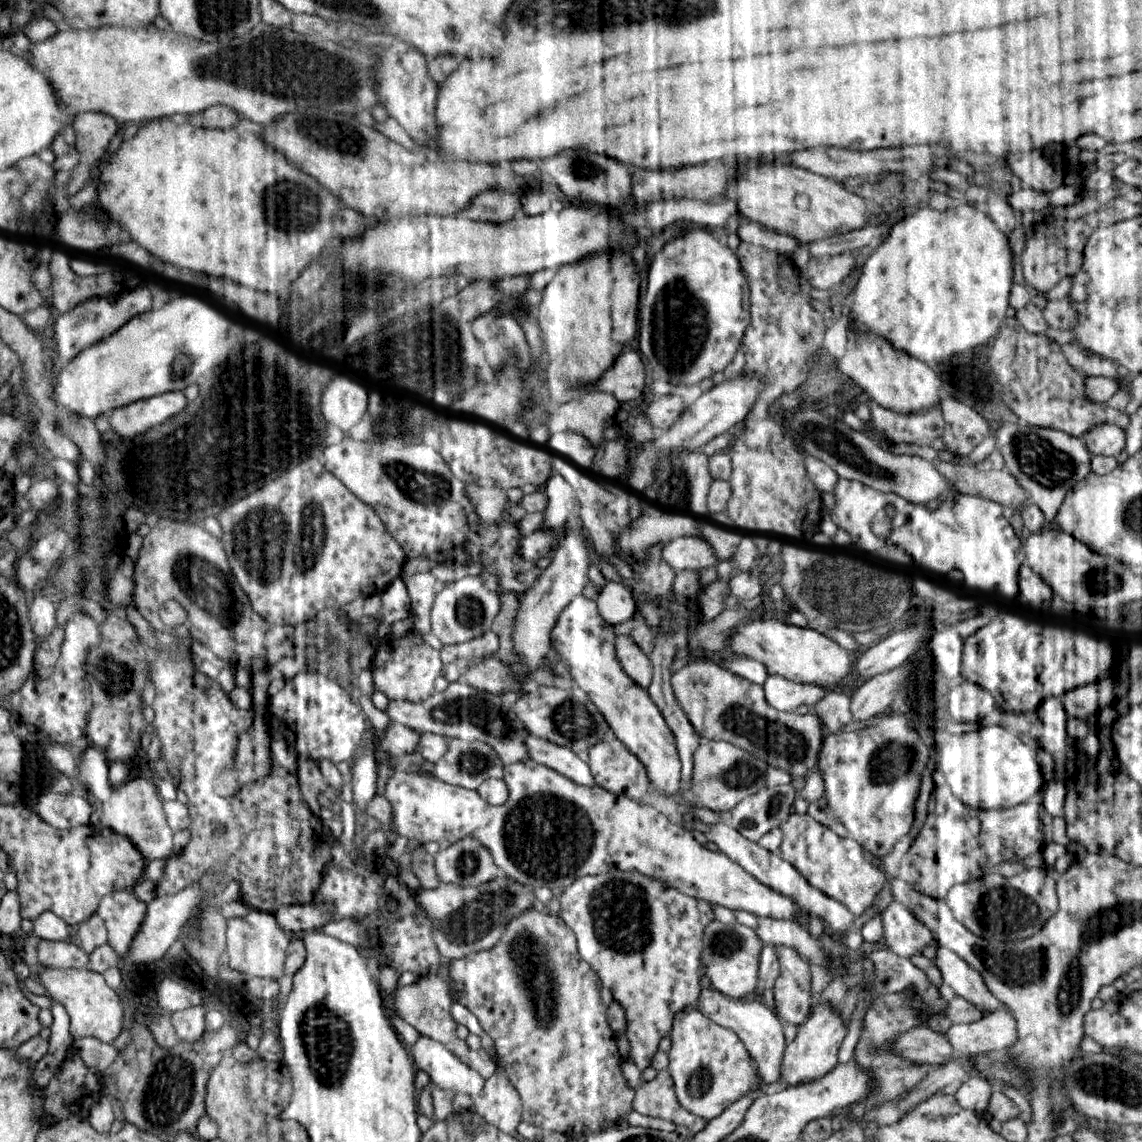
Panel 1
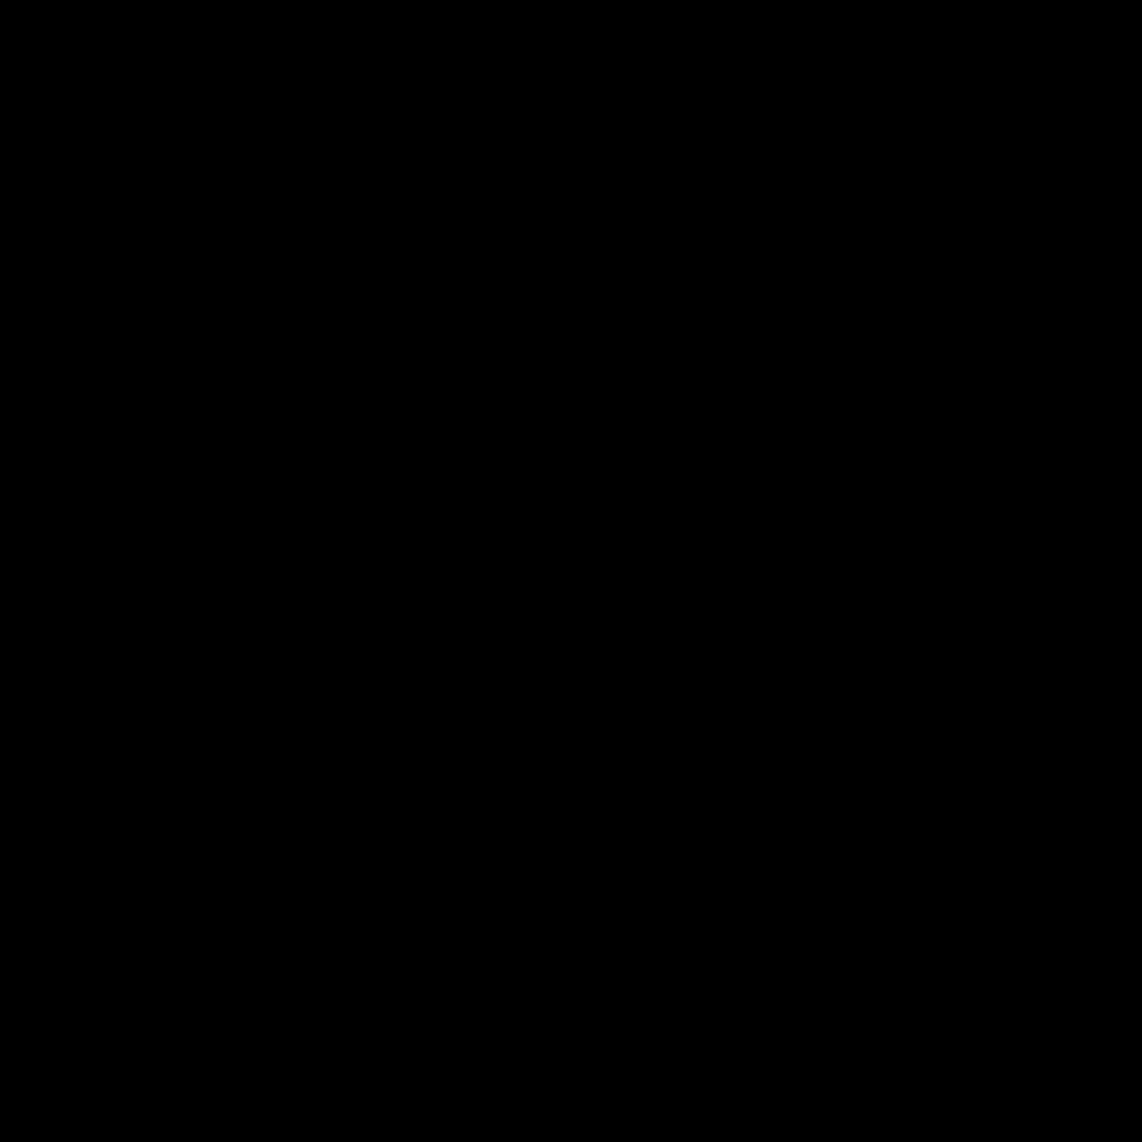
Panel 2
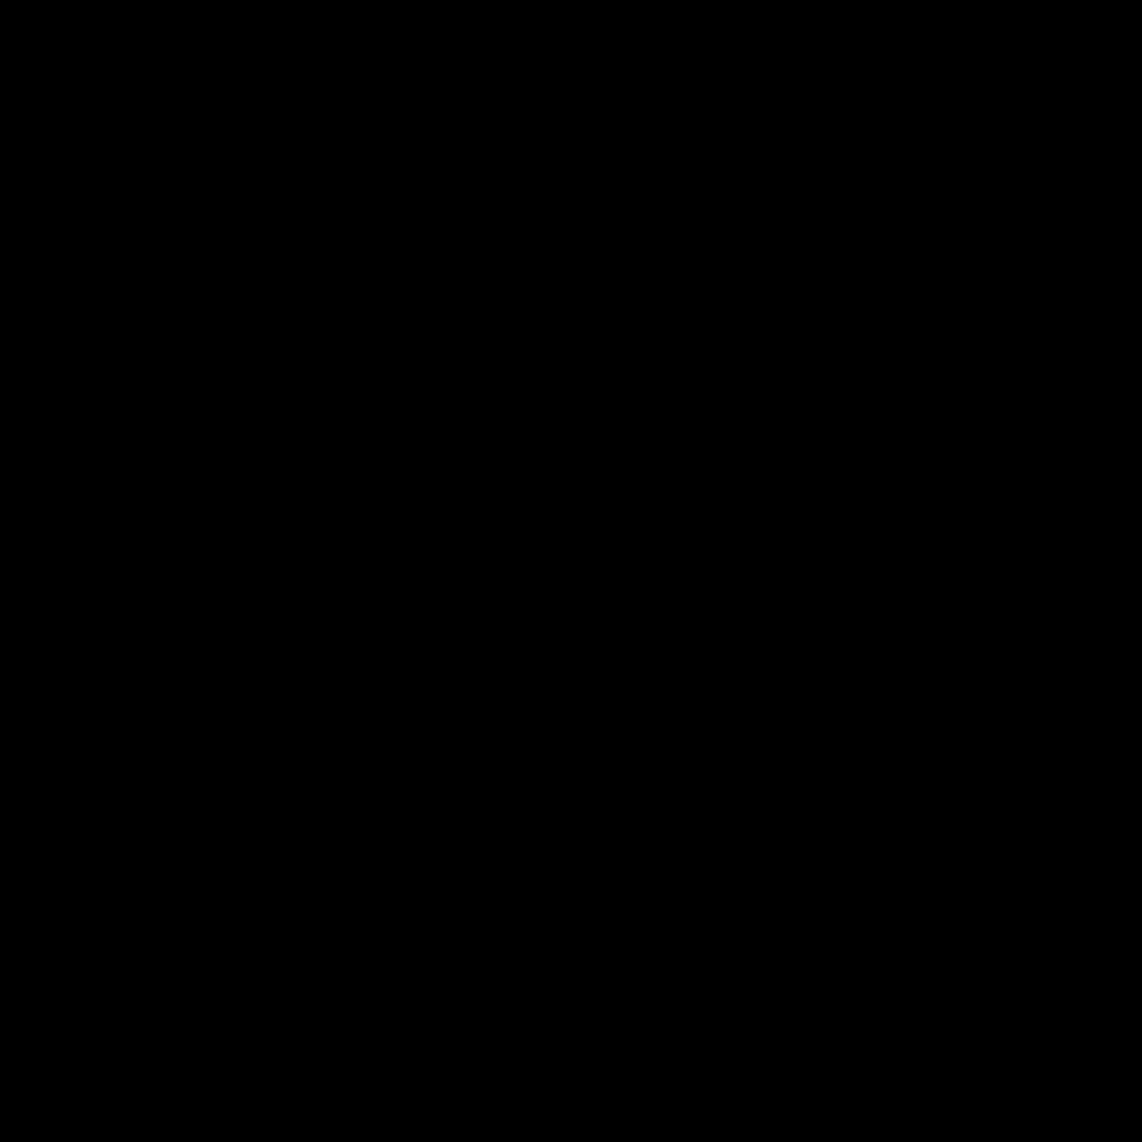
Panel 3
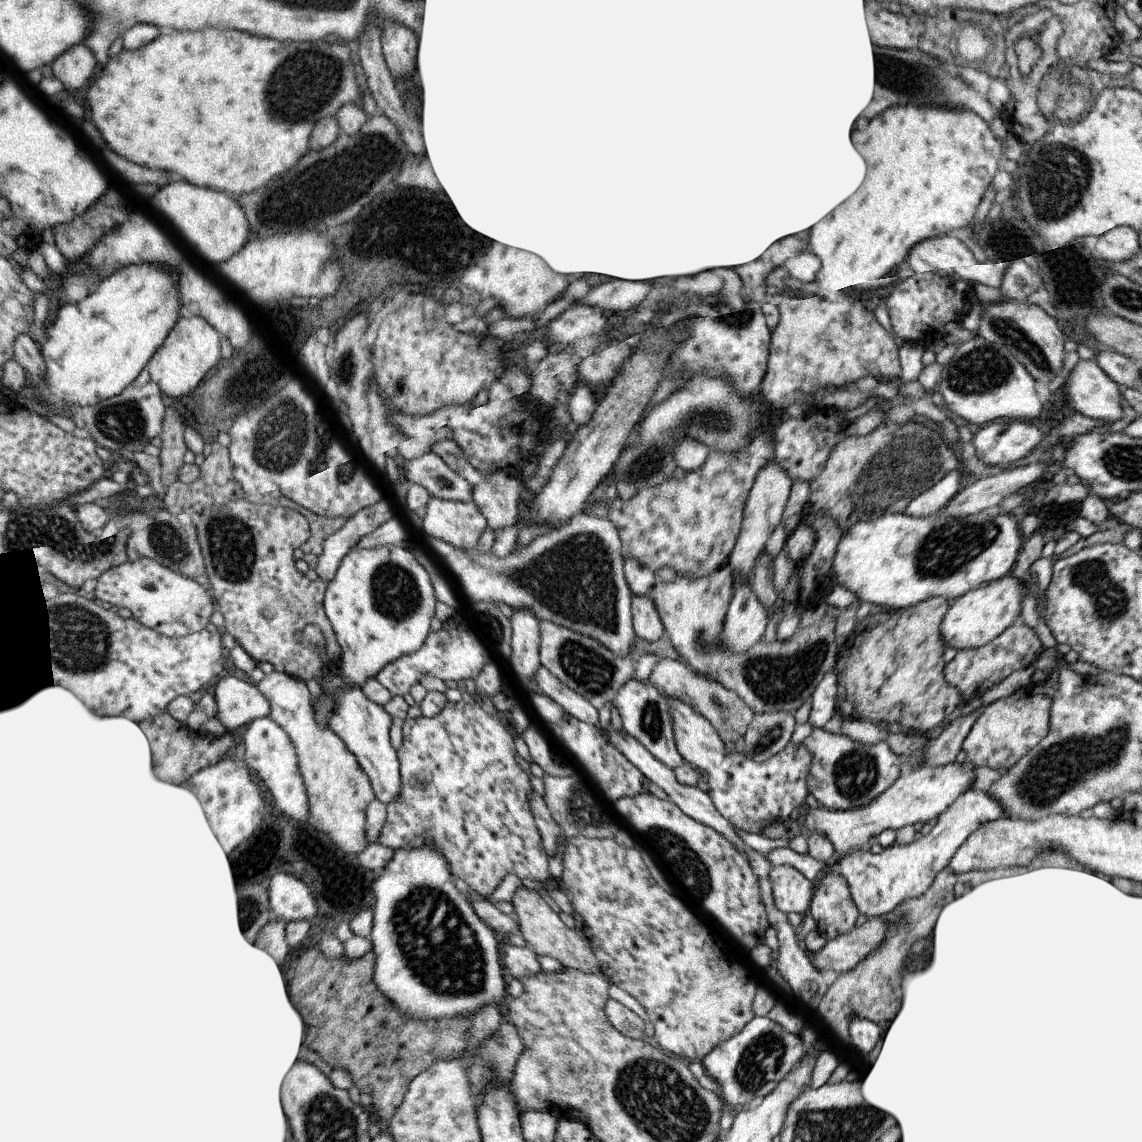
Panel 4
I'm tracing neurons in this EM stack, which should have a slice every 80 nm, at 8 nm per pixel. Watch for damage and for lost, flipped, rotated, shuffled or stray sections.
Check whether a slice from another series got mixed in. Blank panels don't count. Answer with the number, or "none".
none

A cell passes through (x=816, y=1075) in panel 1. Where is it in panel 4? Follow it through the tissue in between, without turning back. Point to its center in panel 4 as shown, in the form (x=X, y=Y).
(x=875, y=885)

